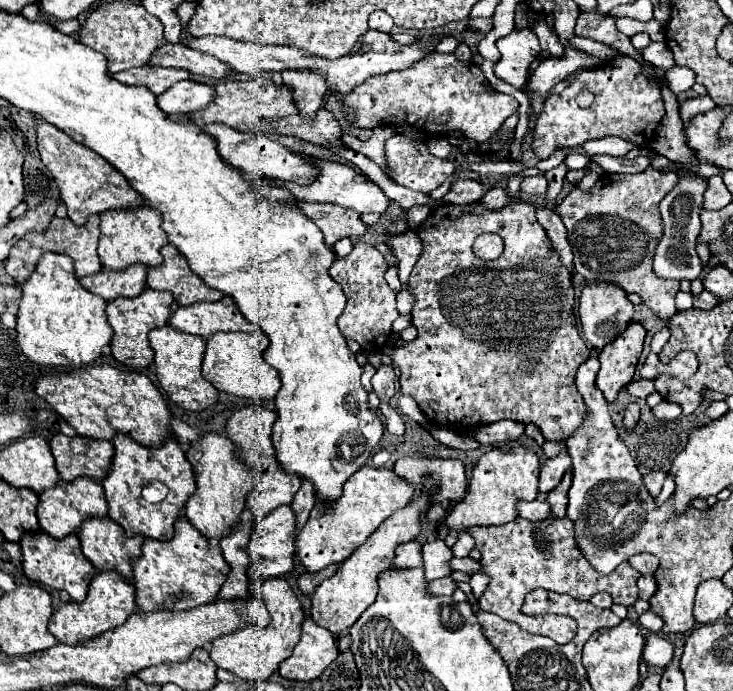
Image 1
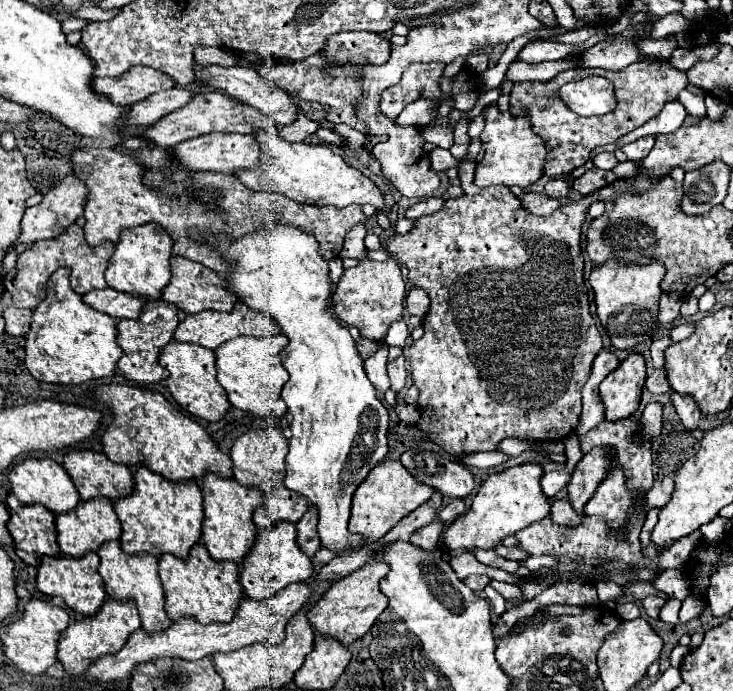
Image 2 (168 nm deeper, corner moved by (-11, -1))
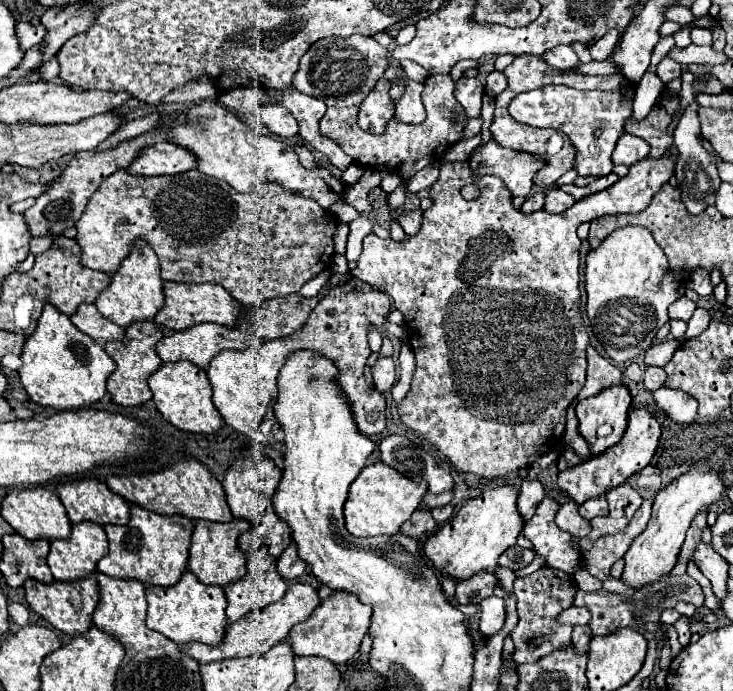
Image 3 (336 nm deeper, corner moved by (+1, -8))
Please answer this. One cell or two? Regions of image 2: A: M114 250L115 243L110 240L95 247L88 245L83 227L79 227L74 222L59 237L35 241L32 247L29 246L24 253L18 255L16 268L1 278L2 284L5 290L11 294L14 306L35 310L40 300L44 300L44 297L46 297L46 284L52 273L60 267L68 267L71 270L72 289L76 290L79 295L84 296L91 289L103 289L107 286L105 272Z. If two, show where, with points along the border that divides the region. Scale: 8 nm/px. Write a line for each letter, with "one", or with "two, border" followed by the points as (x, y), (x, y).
A: one

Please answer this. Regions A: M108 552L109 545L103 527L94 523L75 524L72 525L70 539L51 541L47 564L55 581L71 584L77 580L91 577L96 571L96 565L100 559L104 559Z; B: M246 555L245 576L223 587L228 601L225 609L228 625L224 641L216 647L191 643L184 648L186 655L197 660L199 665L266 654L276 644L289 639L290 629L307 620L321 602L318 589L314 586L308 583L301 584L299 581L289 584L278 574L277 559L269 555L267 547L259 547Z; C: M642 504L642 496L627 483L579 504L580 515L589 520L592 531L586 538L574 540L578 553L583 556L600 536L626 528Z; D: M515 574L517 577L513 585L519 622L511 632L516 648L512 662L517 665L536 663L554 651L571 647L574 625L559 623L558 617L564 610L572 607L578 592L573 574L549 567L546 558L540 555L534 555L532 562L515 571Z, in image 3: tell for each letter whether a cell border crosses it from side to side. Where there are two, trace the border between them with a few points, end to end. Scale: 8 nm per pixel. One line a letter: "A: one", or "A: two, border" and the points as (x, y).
A: one
B: two, border (290, 584), (278, 600), (228, 624)
C: two, border (605, 495), (608, 512), (604, 516), (596, 516), (589, 521)
D: two, border (548, 567), (545, 566), (529, 574), (517, 577)

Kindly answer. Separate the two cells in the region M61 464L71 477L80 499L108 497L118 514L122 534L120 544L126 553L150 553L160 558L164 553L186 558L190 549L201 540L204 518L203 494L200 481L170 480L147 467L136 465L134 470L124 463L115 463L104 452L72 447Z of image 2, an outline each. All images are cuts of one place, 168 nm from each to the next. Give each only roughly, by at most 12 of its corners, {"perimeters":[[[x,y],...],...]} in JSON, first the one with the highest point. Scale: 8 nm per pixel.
{"perimeters":[[[72,447],[61,464],[80,499],[128,496],[133,470]],[[139,464],[113,502],[126,553],[186,558],[201,540],[200,481]]]}

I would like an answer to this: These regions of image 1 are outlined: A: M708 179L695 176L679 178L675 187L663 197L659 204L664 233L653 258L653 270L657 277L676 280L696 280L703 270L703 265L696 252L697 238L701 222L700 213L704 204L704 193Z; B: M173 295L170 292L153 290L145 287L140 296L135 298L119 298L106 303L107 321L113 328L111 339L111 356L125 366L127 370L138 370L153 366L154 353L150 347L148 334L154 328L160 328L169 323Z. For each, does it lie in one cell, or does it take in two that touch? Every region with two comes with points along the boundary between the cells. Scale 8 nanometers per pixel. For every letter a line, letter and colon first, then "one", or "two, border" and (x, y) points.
A: one
B: one

